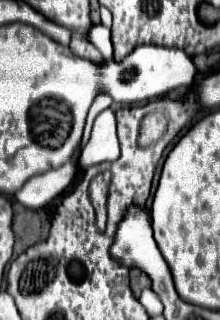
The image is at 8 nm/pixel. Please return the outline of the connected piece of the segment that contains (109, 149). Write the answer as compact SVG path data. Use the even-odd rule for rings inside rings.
M105 109L103 113L97 115L91 139L81 151L79 163L83 169L103 163L106 161L115 161L120 156L120 144L117 136L117 127L115 127L115 113L111 109Z

